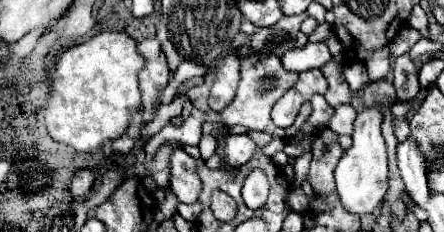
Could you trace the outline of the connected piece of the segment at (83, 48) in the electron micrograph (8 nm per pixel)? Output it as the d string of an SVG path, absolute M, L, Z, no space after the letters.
M102 32L78 46L64 50L50 74L50 96L44 106L44 120L50 136L56 142L72 146L76 152L94 152L106 140L122 136L130 124L132 114L140 108L138 72L142 66L144 58L136 52L136 42L122 32Z

